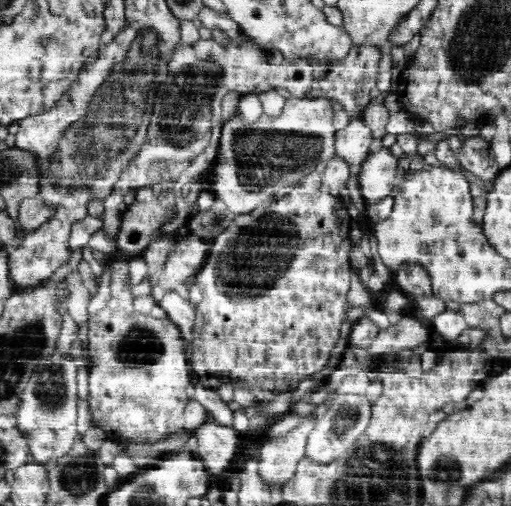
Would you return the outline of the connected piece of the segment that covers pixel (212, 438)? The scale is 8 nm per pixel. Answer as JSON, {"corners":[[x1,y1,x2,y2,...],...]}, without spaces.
{"corners":[[210,419,194,431,199,444,198,454,204,458,212,476,230,473,232,459,238,451,241,432,234,426,222,425,216,419]]}

